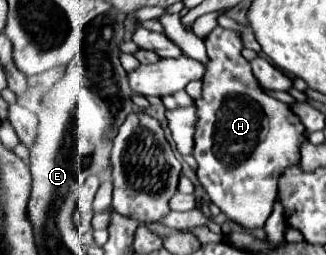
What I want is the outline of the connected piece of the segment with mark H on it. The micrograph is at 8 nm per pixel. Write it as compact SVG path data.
M215 27L205 37L205 47L209 63L203 79L203 99L195 101L195 107L199 111L195 147L195 159L199 165L197 177L209 199L221 209L221 213L227 215L227 219L243 225L245 229L263 227L269 215L273 213L273 205L277 199L277 181L281 177L281 171L289 167L289 163L297 163L299 159L299 145L307 137L305 127L301 125L297 115L293 115L289 105L261 91L257 79L251 73L249 61L241 57L243 45L235 31Z

